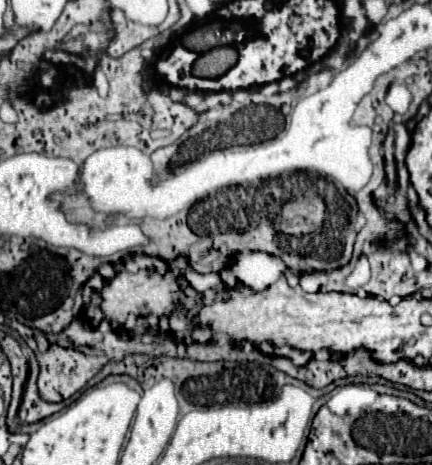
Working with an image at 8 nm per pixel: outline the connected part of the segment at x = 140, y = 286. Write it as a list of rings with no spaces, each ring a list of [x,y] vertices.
[[[140,270],[136,274],[120,272],[114,280],[106,282],[106,286],[100,294],[104,298],[102,310],[106,314],[106,320],[118,322],[118,324],[124,324],[124,320],[130,312],[134,312],[134,314],[156,314],[160,318],[170,316],[176,308],[176,302],[184,300],[182,290],[178,288],[178,278],[172,272],[168,272],[166,276],[160,276],[158,272],[148,274],[148,270]]]

